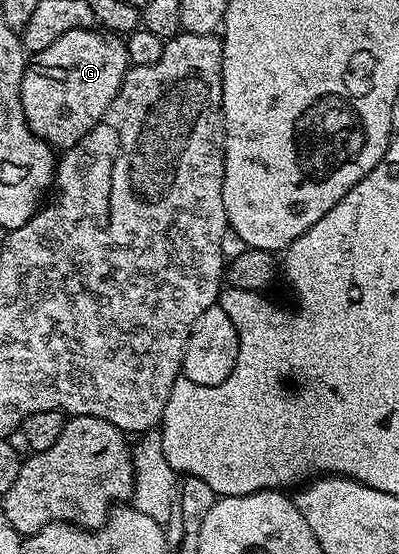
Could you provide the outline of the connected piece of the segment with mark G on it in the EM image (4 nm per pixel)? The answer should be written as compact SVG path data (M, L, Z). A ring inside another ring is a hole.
M98 27L64 31L64 35L60 35L52 47L44 47L44 51L33 54L22 72L20 99L28 127L55 150L70 149L77 141L84 139L84 135L88 135L88 131L100 123L108 107L112 107L112 99L116 99L120 83L124 83L124 75L130 66L125 40L119 34L107 33Z

